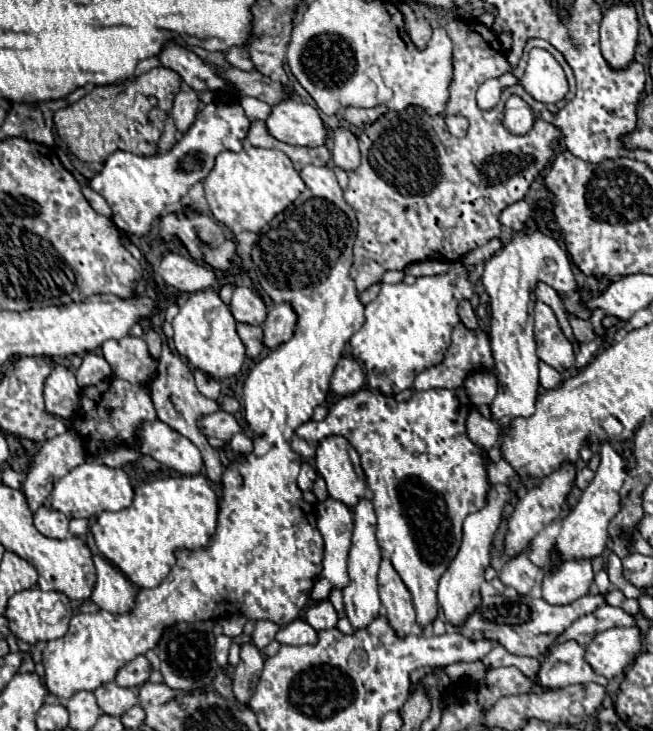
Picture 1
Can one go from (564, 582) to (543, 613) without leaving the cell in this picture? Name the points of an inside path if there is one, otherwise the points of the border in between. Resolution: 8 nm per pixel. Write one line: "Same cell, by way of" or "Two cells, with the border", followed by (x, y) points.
Two cells, with the border (540, 597), (549, 604), (564, 606), (579, 600), (583, 596), (588, 596), (592, 591)

